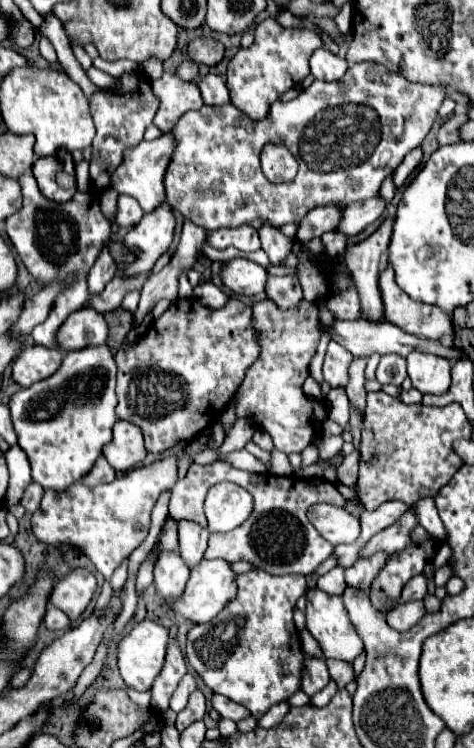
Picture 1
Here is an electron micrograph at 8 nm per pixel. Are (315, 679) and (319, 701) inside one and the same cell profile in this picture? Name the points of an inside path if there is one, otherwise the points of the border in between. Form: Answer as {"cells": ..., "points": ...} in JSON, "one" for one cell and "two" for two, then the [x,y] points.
{"cells":"two","points":[[311,696],[314,696],[316,693],[318,693],[318,691],[322,691],[322,689],[326,687],[327,682],[331,678]]}

